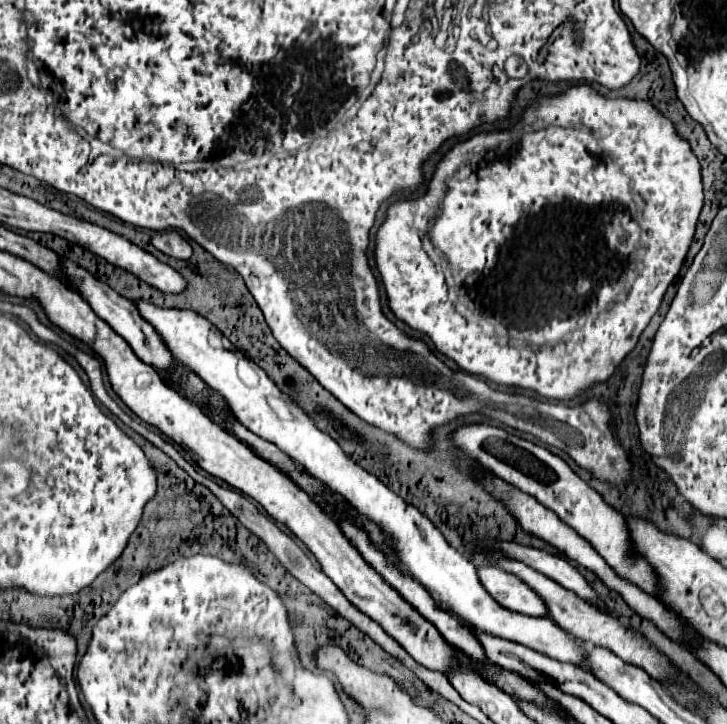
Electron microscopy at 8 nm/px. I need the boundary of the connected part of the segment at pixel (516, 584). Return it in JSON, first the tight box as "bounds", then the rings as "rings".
{"bounds":[478,567,546,617],"rings":[[[480,567],[478,579],[484,585],[484,589],[492,595],[492,599],[498,601],[502,607],[530,617],[546,615],[544,601],[518,577],[496,567]]]}

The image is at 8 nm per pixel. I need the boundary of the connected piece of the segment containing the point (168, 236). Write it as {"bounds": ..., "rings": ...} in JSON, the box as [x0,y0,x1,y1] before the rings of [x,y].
{"bounds":[152,231,192,259],"rings":[[[160,231],[160,233],[154,233],[152,237],[152,245],[170,255],[170,257],[176,257],[176,259],[188,259],[192,255],[192,249],[188,245],[186,239],[180,237],[178,231]]]}

